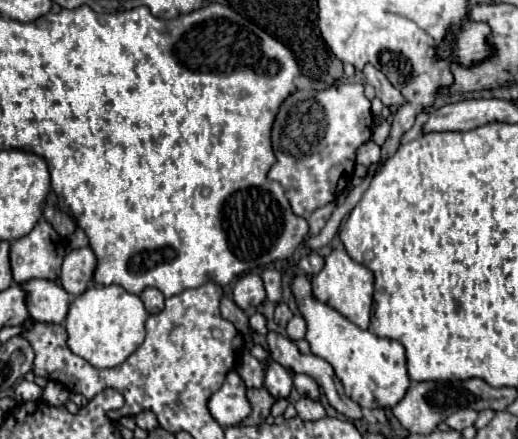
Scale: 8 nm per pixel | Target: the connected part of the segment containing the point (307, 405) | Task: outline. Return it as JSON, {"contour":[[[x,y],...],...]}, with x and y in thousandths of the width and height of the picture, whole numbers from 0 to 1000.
{"contour":[[[585,902],[569,920],[569,929],[573,929],[573,948],[581,957],[616,957],[616,952],[627,952],[627,929],[612,911],[597,911],[597,907]]]}

